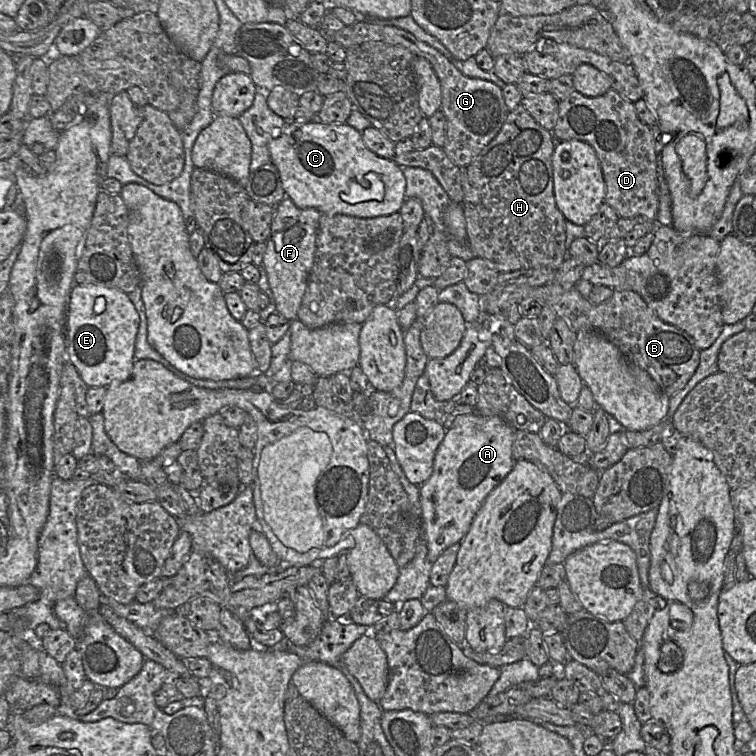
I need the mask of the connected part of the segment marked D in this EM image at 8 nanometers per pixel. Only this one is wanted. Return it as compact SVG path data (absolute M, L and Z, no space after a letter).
M613 88L597 97L586 97L574 89L569 96L559 102L558 117L552 133L556 141L580 140L594 148L605 180L605 202L621 218L644 217L649 221L656 221L659 208L657 152L651 129L640 121L633 102L623 98Z

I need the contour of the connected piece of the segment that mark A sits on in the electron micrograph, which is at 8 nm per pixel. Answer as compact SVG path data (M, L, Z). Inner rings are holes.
M481 413L459 416L446 430L434 457L433 473L419 486L431 562L434 563L448 547L461 543L487 496L513 469L514 433L515 430L501 418Z

